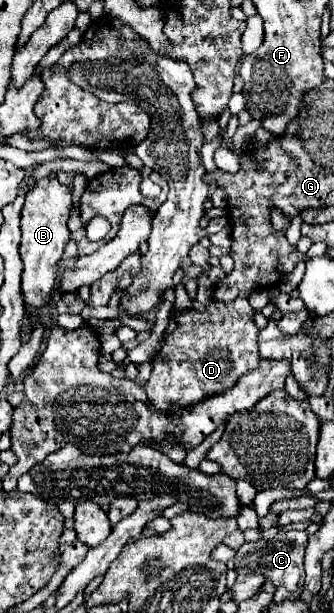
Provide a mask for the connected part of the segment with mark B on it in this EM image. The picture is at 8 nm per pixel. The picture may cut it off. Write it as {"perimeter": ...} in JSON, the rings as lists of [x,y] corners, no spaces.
{"perimeter":[[[53,174],[41,178],[25,196],[21,212],[21,260],[23,260],[23,298],[29,310],[37,310],[51,300],[57,282],[57,262],[69,242],[67,218],[71,210],[71,190],[63,186]]]}

